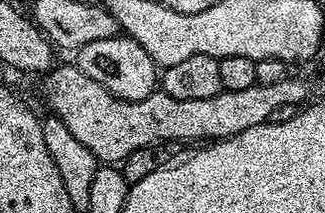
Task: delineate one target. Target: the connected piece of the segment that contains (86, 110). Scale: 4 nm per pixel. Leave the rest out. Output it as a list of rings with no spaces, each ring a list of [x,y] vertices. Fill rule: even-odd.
[[[60,65],[52,66],[47,79],[47,103],[51,106],[50,114],[56,119],[65,121],[65,126],[73,132],[73,137],[77,137],[77,141],[81,141],[81,145],[85,145],[85,149],[89,149],[89,153],[93,153],[93,157],[98,159],[100,164],[103,165],[119,165],[123,160],[128,159],[133,153],[137,153],[137,149],[142,147],[158,147],[160,145],[172,145],[171,143],[195,143],[200,141],[218,141],[221,139],[228,139],[234,135],[240,135],[245,133],[245,129],[253,129],[257,125],[268,122],[270,120],[273,109],[279,108],[281,105],[293,105],[294,103],[302,104],[303,98],[307,95],[307,83],[303,79],[294,79],[294,77],[288,77],[277,81],[277,85],[265,85],[250,87],[249,89],[237,89],[236,91],[222,91],[217,93],[217,97],[204,97],[201,101],[177,101],[173,97],[164,95],[162,93],[156,93],[145,97],[141,101],[125,101],[121,97],[117,97],[113,93],[109,93],[109,89],[105,89],[105,85],[97,85],[97,81],[93,81],[93,77],[85,77],[85,73],[81,73],[79,68],[74,65],[68,65],[68,67],[59,67]]]

